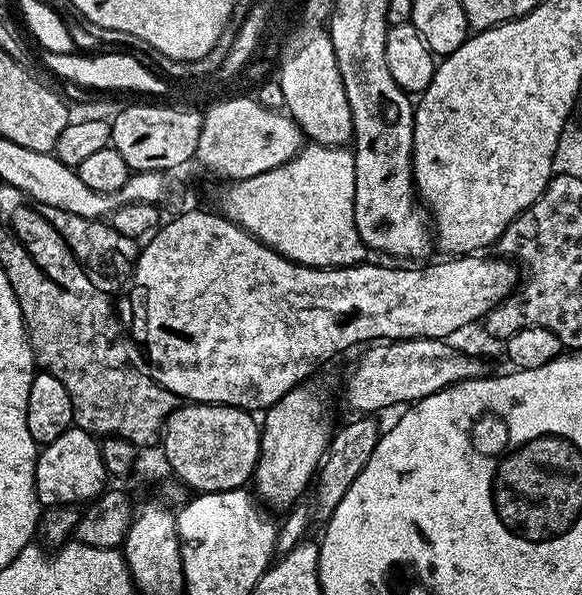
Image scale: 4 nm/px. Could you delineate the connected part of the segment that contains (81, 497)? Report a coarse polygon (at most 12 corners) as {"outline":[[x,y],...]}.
{"outline":[[75,428],[36,455],[41,507],[106,489],[100,442]]}

